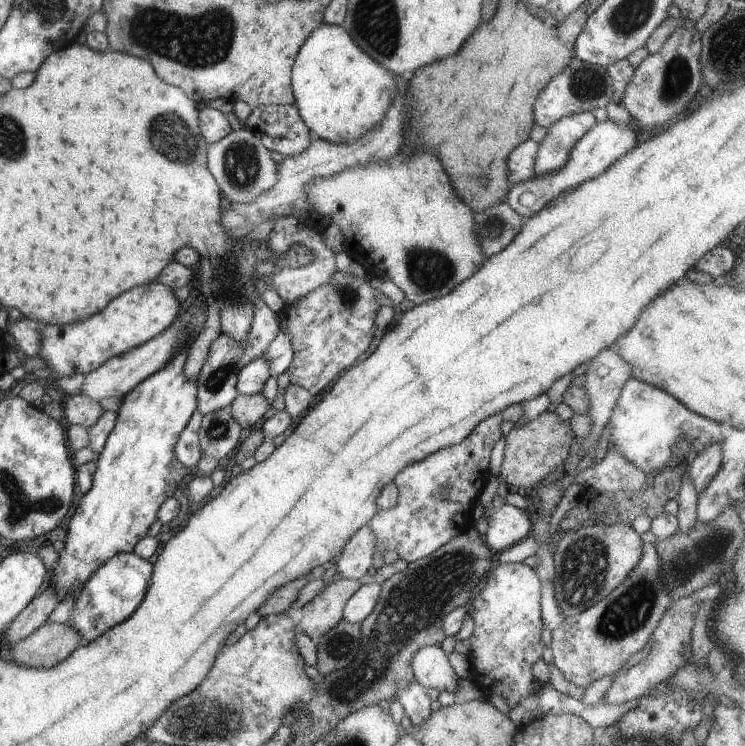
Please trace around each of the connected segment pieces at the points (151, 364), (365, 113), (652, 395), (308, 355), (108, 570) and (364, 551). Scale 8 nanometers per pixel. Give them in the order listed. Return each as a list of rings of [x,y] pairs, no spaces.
[[[197,297],[195,302],[168,328],[165,328],[163,332],[157,334],[154,338],[147,340],[140,346],[131,348],[121,355],[108,359],[96,370],[85,375],[79,393],[97,402],[102,398],[109,397],[122,400],[125,397],[125,394],[128,394],[137,384],[140,384],[147,378],[147,376],[160,370],[171,359],[171,356],[176,349],[181,345],[184,345],[189,337],[195,338],[202,328],[205,318],[205,303],[201,305],[200,299]]]
[[[320,23],[297,50],[290,69],[293,106],[308,131],[329,143],[349,143],[381,121],[395,92],[393,74],[377,65],[352,42],[340,25]]]
[[[631,378],[623,382],[606,426],[609,429],[607,448],[612,447],[626,462],[643,472],[646,479],[670,464],[670,447],[678,439],[686,439],[698,451],[721,443],[727,432],[724,425],[689,411],[663,390]]]
[[[336,271],[327,283],[311,290],[295,303],[285,305],[278,314],[278,330],[288,333],[289,343],[292,347],[292,360],[285,370],[289,375],[289,384],[303,388],[310,396],[321,392],[335,376],[345,371],[369,347],[375,337],[375,316],[378,304],[373,289],[368,284],[369,278],[362,279],[350,273]]]
[[[118,553],[102,563],[75,593],[68,626],[80,637],[78,647],[87,645],[103,632],[126,620],[145,596],[151,564],[133,553]]]
[[[364,525],[344,545],[331,572],[337,573],[341,579],[359,580],[371,568],[374,552],[374,535],[368,526]]]

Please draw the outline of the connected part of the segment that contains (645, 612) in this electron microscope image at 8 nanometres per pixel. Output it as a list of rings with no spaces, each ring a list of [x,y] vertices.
[[[642,544],[641,557],[632,572],[629,572],[628,576],[625,576],[625,579],[612,592],[609,592],[608,596],[577,615],[565,617],[561,624],[551,631],[549,648],[553,654],[552,664],[567,682],[585,689],[600,677],[615,675],[625,667],[627,660],[633,654],[643,648],[661,621],[665,610],[673,602],[663,584],[664,580],[661,580],[661,573],[658,553],[654,545]]]

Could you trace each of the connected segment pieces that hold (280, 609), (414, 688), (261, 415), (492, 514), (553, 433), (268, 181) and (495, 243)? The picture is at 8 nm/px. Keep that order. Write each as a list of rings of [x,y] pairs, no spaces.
[[[308,572],[306,575],[299,576],[289,583],[283,584],[276,590],[273,590],[265,601],[255,610],[260,617],[268,615],[279,615],[285,612],[287,608],[296,600],[299,590],[314,579]]]
[[[412,681],[404,687],[399,687],[394,694],[397,701],[412,723],[413,728],[422,724],[422,721],[430,714],[430,700],[426,695],[426,689],[417,682]]]
[[[261,392],[250,396],[236,395],[228,408],[231,419],[241,429],[256,426],[259,420],[265,419],[271,412],[271,408],[262,397]]]
[[[507,503],[499,506],[497,510],[491,509],[485,514],[484,544],[495,554],[519,543],[532,528],[525,510],[520,510]]]
[[[546,411],[527,421],[523,426],[506,426],[504,433],[503,462],[498,478],[512,491],[518,488],[531,491],[537,484],[542,483],[547,474],[550,474],[549,472],[560,470],[568,457],[568,449],[574,438],[567,421],[561,420],[553,412]]]
[[[242,126],[208,146],[206,168],[230,202],[249,203],[258,193],[274,184],[278,166],[269,157],[269,151],[263,147],[259,138]]]
[[[500,202],[486,207],[481,211],[473,211],[473,229],[476,236],[476,242],[482,256],[487,259],[493,254],[502,251],[517,235],[521,229],[523,219],[521,219],[506,203]]]

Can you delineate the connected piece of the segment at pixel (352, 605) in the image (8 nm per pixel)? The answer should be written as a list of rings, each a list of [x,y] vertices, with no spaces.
[[[367,583],[345,602],[342,609],[342,620],[347,623],[361,623],[377,603],[380,586],[376,583]]]

